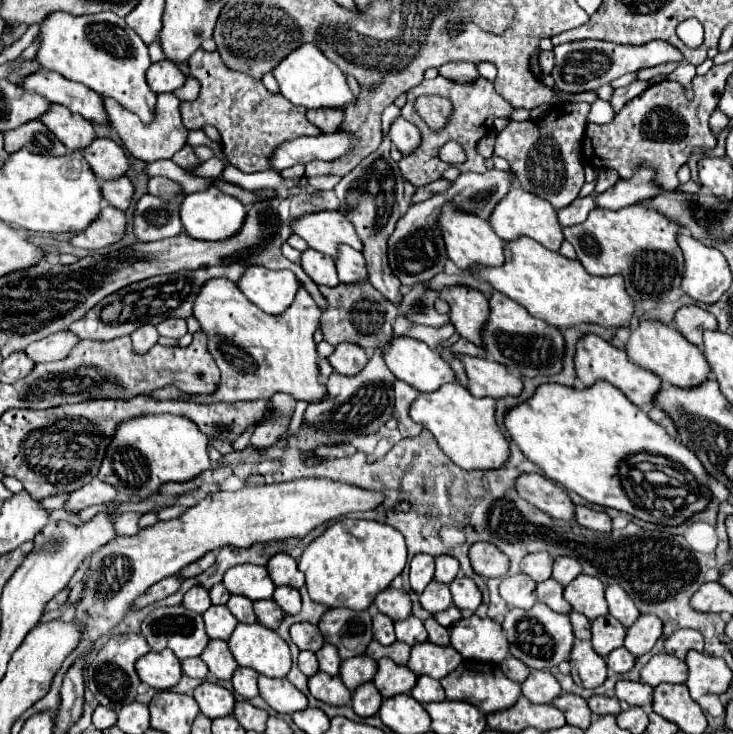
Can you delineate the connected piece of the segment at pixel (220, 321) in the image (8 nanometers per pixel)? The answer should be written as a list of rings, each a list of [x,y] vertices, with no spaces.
[[[212,278],[202,286],[202,290],[198,292],[198,296],[194,300],[194,318],[198,320],[202,332],[208,336],[208,350],[214,356],[214,360],[222,372],[220,386],[212,394],[188,394],[188,396],[184,392],[180,392],[176,386],[166,386],[166,388],[154,390],[150,394],[150,398],[210,404],[210,402],[258,400],[258,398],[270,398],[276,392],[288,392],[296,400],[316,402],[322,398],[322,394],[326,394],[324,384],[318,382],[318,364],[316,364],[318,354],[316,354],[316,342],[312,340],[312,334],[316,332],[316,328],[320,324],[320,310],[314,304],[312,296],[304,288],[300,288],[296,292],[292,306],[286,308],[286,312],[282,316],[272,316],[272,314],[262,312],[260,308],[254,308],[254,304],[250,304],[250,300],[246,300],[246,296],[242,296],[242,292],[238,292],[238,286],[232,280]]]

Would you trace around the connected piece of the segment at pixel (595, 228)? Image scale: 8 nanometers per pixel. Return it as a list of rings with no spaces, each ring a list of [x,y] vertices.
[[[626,206],[622,210],[608,210],[608,208],[594,208],[586,222],[578,224],[576,230],[592,230],[590,234],[576,234],[576,250],[582,262],[590,260],[592,252],[592,274],[596,276],[612,276],[622,274],[626,282],[626,292],[636,300],[660,300],[660,296],[668,294],[670,290],[680,288],[682,272],[684,272],[684,258],[676,242],[678,224],[670,222],[656,210],[648,210],[644,206]]]

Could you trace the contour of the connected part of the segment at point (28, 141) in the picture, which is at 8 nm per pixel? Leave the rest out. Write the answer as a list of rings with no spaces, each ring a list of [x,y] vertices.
[[[30,120],[14,130],[4,132],[4,150],[16,152],[18,148],[28,148],[32,154],[44,156],[66,156],[66,146],[40,122]]]

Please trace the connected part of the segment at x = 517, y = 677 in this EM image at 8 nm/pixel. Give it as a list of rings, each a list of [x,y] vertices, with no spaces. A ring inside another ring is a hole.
[[[508,656],[502,664],[502,670],[506,672],[506,676],[508,678],[512,678],[514,682],[524,682],[526,678],[528,678],[528,674],[530,674],[530,668],[522,662],[522,660],[518,660],[518,658],[514,658],[514,656]]]

